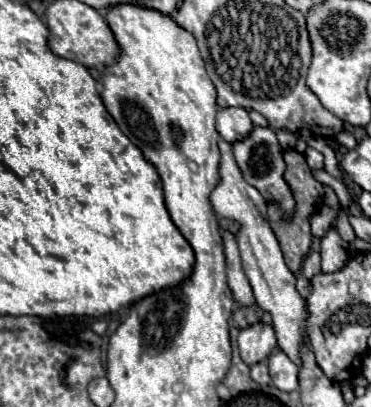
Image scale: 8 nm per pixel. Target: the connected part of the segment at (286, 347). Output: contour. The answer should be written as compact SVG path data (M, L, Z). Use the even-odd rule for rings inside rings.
M219 138L219 152L221 152L219 182L209 196L211 206L219 216L231 218L241 224L241 228L237 232L237 244L239 244L239 252L241 252L243 270L249 278L255 300L257 300L259 308L263 308L265 312L271 314L277 342L283 348L283 352L295 364L301 364L299 352L301 352L301 340L305 336L307 316L309 316L309 312L305 308L305 300L299 296L299 292L295 288L295 276L287 268L279 242L277 242L275 234L271 232L271 226L267 224L267 202L253 186L249 186L243 180L243 174L239 172L239 166L235 164L235 158L233 158L233 148L223 138Z

